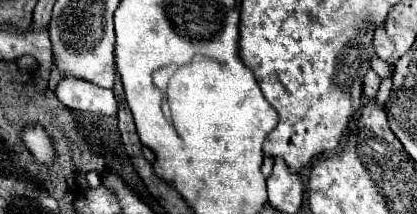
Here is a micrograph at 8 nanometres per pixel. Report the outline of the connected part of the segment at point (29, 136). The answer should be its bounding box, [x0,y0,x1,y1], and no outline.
[23,126,55,162]

